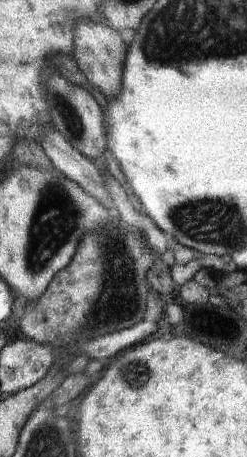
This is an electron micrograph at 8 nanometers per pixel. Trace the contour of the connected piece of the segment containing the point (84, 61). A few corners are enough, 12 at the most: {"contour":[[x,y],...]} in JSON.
{"contour":[[102,21],[80,25],[76,61],[108,99],[123,88],[128,47]]}

